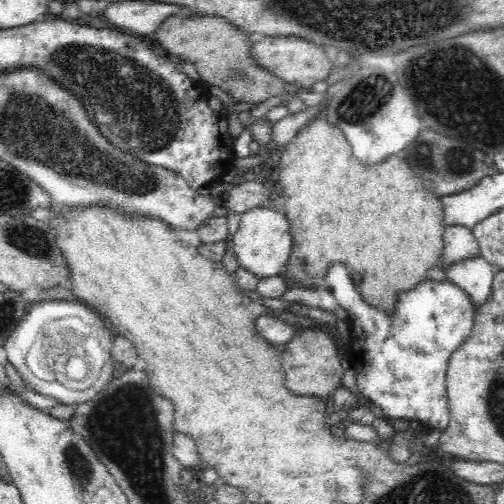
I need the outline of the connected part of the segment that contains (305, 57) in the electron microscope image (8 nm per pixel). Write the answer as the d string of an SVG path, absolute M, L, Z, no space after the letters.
M294 36L255 37L251 52L261 68L298 89L308 89L318 82L326 81L333 68L324 50Z

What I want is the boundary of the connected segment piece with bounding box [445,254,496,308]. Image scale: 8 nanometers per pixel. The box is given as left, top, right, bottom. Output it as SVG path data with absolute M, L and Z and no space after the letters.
M480 254L476 258L460 260L445 268L446 278L470 297L475 308L480 308L486 302L495 272L494 266Z

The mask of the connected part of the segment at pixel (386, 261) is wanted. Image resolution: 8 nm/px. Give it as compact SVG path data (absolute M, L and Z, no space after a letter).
M323 110L319 117L304 125L290 142L278 148L280 162L278 164L278 171L275 174L276 184L280 195L286 199L285 215L289 222L290 235L292 235L292 250L282 276L290 286L292 286L293 282L299 282L302 287L324 289L326 288L325 276L328 267L335 262L342 263L353 273L356 281L360 282L360 296L362 299L370 302L372 307L384 309L384 311L390 311L391 313L395 309L395 300L398 293L412 290L418 283L425 281L427 279L426 272L430 268L436 268L436 266L444 268L443 264L441 264L443 259L441 258L443 253L443 232L445 229L443 225L443 206L441 200L436 195L426 190L425 184L414 174L412 168L406 164L406 160L398 158L400 154L387 156L381 163L375 165L363 165L360 163L354 156L350 143L346 141L346 137L342 134L342 130L328 123L326 116L327 114Z

